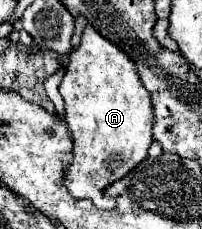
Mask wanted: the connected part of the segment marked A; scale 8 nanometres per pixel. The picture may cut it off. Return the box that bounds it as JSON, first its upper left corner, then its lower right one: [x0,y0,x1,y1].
[60,25,154,209]

